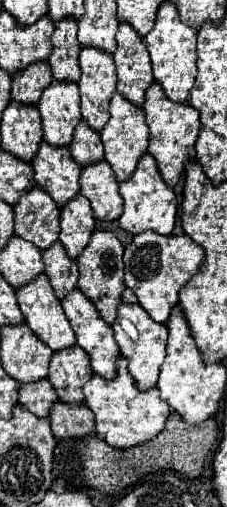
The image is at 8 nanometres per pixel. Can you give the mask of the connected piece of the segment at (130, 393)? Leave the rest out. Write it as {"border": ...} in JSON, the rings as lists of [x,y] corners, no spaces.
{"border":[[[125,356],[117,358],[117,374],[113,380],[103,380],[101,376],[93,374],[89,382],[83,386],[83,392],[85,404],[95,414],[95,432],[115,448],[129,448],[155,438],[163,430],[165,418],[169,416],[169,404],[161,400],[161,392],[157,386],[149,390],[137,388],[137,382],[127,370]]]}

